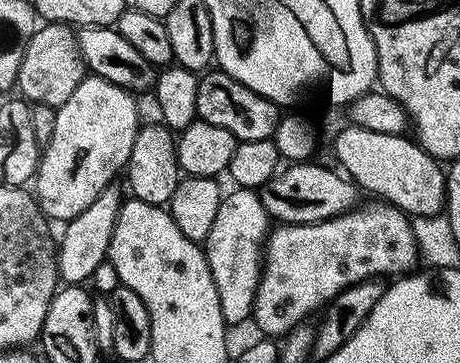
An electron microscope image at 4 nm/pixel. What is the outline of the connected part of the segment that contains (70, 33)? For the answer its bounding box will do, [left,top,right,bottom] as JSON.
[16,22,86,108]

